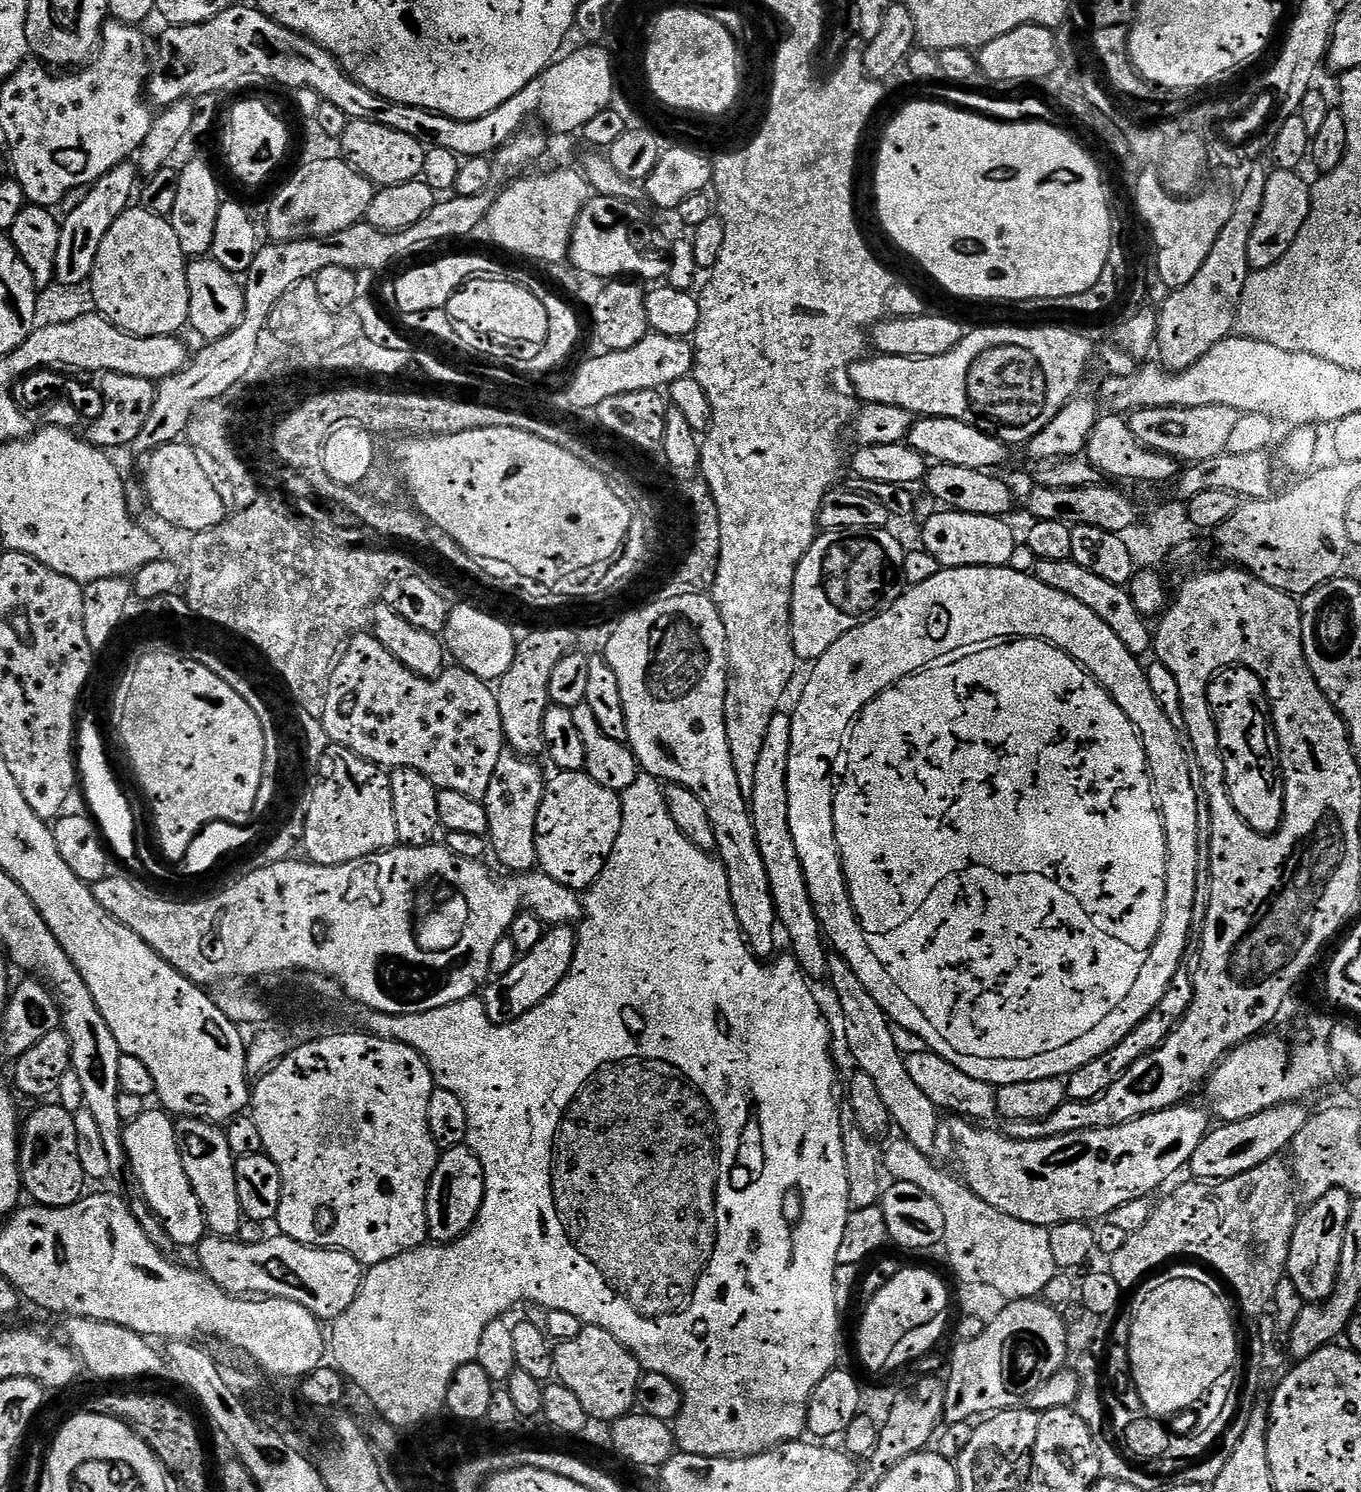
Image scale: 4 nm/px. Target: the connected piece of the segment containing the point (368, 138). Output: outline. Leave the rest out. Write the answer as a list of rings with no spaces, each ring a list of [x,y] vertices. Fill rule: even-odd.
[[[349,120],[346,134],[338,141],[339,155],[356,172],[361,172],[367,180],[380,188],[405,184],[423,177],[426,162],[426,148],[420,141],[390,130],[390,126],[378,126],[378,122]]]

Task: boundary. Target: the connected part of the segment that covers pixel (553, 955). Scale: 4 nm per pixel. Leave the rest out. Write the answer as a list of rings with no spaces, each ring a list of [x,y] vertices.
[[[572,926],[549,927],[532,950],[523,953],[517,964],[510,965],[496,981],[493,979],[483,989],[484,1013],[495,1024],[509,1024],[550,998],[550,994],[558,990],[562,978],[568,976],[574,962],[577,935],[577,929]]]

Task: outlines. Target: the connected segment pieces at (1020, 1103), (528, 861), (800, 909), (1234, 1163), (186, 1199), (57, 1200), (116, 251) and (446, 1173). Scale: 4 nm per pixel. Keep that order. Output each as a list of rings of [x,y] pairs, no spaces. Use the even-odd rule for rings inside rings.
[[[1191,963],[1189,965],[1180,964],[1172,976],[1172,981],[1168,984],[1168,989],[1161,994],[1160,1000],[1158,996],[1153,1003],[1150,1014],[1146,1014],[1146,1018],[1142,1018],[1142,1022],[1138,1022],[1138,1026],[1134,1026],[1134,1030],[1130,1030],[1130,1034],[1126,1034],[1126,1038],[1122,1038],[1122,1042],[1118,1042],[1118,1046],[1114,1046],[1114,1050],[1094,1058],[1094,1062],[1086,1062],[1086,1066],[1082,1066],[1078,1070],[1074,1070],[1066,1077],[1066,1083],[1061,1078],[1038,1078],[1038,1082],[1014,1082],[1013,1084],[999,1085],[996,1091],[999,1115],[1008,1122],[1041,1120],[1054,1114],[1054,1110],[1058,1110],[1058,1106],[1062,1106],[1067,1099],[1096,1099],[1106,1090],[1110,1090],[1110,1086],[1114,1086],[1114,1082],[1118,1082],[1118,1078],[1122,1078],[1122,1074],[1126,1074],[1126,1070],[1130,1066],[1134,1066],[1134,1062],[1138,1062],[1138,1058],[1150,1054],[1150,1050],[1157,1048],[1175,1030],[1178,1022],[1182,1022],[1186,1010],[1190,1010],[1190,1002],[1193,998],[1193,965]]]
[[[506,750],[498,758],[498,766],[490,778],[490,786],[483,798],[486,818],[489,819],[487,839],[490,841],[491,851],[496,852],[501,864],[514,874],[526,874],[533,871],[538,864],[536,859],[536,823],[538,812],[542,806],[544,789],[546,787],[546,775],[536,765],[535,759],[519,755],[511,750]]]
[[[784,714],[772,719],[766,736],[766,746],[762,748],[762,758],[758,760],[758,774],[754,776],[754,786],[750,793],[750,811],[758,846],[766,862],[766,872],[770,874],[770,890],[774,894],[777,921],[788,931],[792,943],[791,955],[804,975],[809,978],[823,977],[828,971],[829,953],[824,952],[825,937],[822,935],[819,919],[811,902],[810,890],[804,877],[798,846],[794,844],[788,817],[788,759],[792,756],[793,721]]]
[[[1300,1102],[1291,1104],[1279,1104],[1270,1110],[1266,1110],[1262,1114],[1254,1114],[1250,1118],[1242,1118],[1231,1122],[1221,1123],[1221,1128],[1213,1127],[1208,1135],[1204,1137],[1203,1142],[1198,1146],[1198,1150],[1194,1150],[1190,1161],[1191,1175],[1198,1180],[1229,1180],[1238,1174],[1246,1174],[1246,1170],[1254,1170],[1254,1166],[1262,1166],[1262,1162],[1277,1159],[1281,1155],[1280,1152],[1289,1147],[1292,1139],[1298,1134],[1298,1130],[1302,1130],[1302,1126],[1306,1126],[1310,1115],[1309,1109],[1304,1109],[1305,1105]]]
[[[145,1110],[138,1119],[123,1125],[128,1168],[140,1183],[139,1195],[144,1197],[152,1213],[159,1218],[166,1234],[170,1234],[173,1245],[180,1247],[181,1244],[192,1250],[206,1235],[204,1212],[183,1170],[173,1117],[167,1111],[159,1111]]]
[[[44,1102],[23,1121],[20,1137],[20,1178],[25,1193],[33,1196],[37,1205],[65,1208],[85,1195],[86,1177],[82,1162],[78,1162],[78,1133],[74,1131],[74,1115],[60,1104]]]
[[[132,206],[114,222],[98,248],[90,279],[95,311],[114,327],[129,332],[131,336],[175,336],[183,333],[190,314],[188,266],[189,261],[182,246],[178,246],[178,234],[174,234],[171,219],[155,216],[145,208]]]
[[[467,1146],[446,1148],[439,1153],[434,1174],[430,1178],[430,1186],[426,1194],[426,1218],[428,1234],[435,1243],[453,1244],[472,1229],[478,1218],[478,1210],[482,1210],[484,1197],[484,1171],[482,1162]]]

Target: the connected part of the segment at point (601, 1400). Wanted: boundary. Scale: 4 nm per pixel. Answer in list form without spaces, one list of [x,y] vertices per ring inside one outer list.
[[[584,1326],[576,1338],[555,1345],[554,1376],[559,1383],[574,1390],[582,1410],[593,1420],[615,1422],[636,1408],[636,1391],[642,1375],[640,1361],[628,1349],[601,1328]]]

